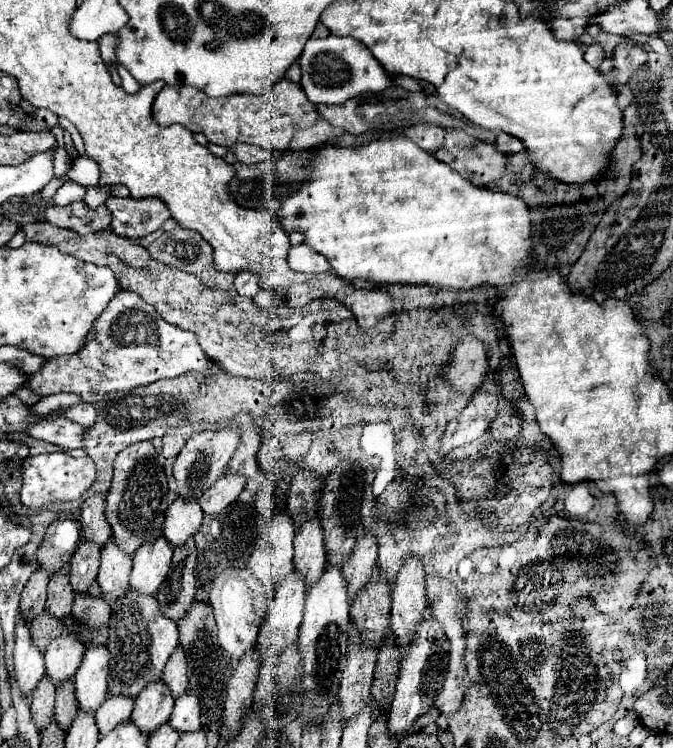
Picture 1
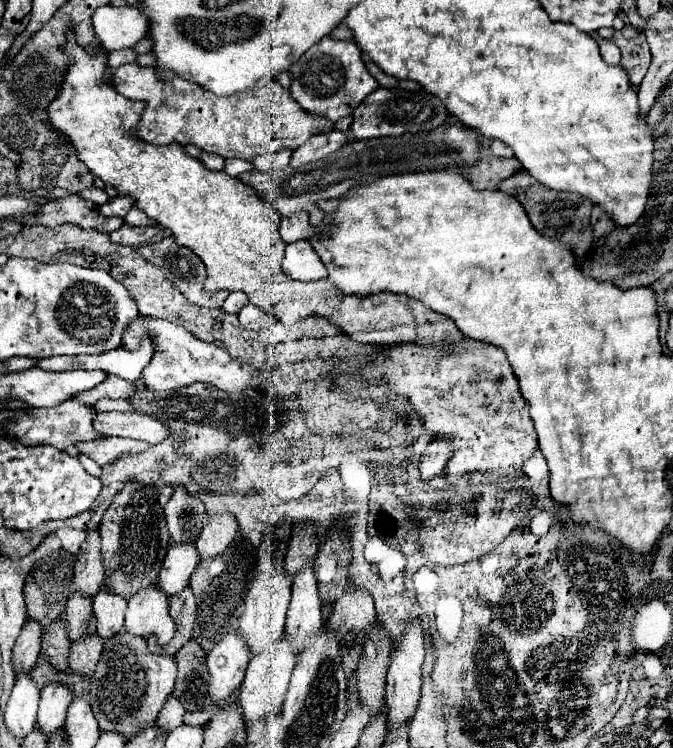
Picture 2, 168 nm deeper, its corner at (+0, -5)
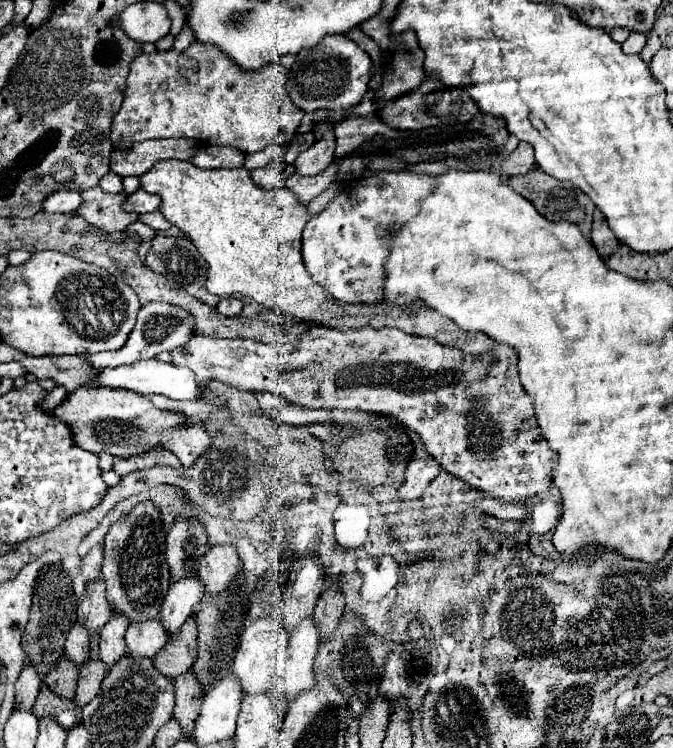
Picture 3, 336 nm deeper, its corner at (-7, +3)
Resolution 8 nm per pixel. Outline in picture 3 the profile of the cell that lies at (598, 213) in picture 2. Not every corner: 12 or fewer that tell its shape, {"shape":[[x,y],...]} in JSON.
{"shape":[[594,210],[592,244],[602,258],[618,248],[600,210]]}

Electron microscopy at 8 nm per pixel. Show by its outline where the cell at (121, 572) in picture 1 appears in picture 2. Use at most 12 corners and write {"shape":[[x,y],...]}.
{"shape":[[103,584],[93,596],[103,640],[123,628],[127,598]]}

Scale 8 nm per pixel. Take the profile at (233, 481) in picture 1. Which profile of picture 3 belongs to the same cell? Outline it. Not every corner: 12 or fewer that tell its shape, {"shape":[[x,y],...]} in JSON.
{"shape":[[214,546],[200,562],[204,592],[218,596],[238,574],[238,552]]}

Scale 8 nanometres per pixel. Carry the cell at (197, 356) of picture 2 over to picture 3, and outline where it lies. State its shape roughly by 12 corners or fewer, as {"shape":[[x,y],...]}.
{"shape":[[398,328],[194,334],[200,384],[390,414],[448,474],[534,502],[558,456],[508,344]]}

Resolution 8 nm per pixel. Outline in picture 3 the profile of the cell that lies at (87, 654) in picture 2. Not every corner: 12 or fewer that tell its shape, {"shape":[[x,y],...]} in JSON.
{"shape":[[88,660],[80,668],[74,702],[80,708],[100,692],[104,664]]}

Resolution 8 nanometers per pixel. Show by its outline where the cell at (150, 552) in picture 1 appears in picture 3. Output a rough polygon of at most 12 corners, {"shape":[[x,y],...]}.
{"shape":[[160,620],[128,626],[132,658],[154,660],[168,638]]}

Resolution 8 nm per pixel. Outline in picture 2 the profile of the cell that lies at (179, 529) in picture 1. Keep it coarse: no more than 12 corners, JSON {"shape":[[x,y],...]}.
{"shape":[[195,542],[169,544],[157,584],[181,592],[199,562]]}

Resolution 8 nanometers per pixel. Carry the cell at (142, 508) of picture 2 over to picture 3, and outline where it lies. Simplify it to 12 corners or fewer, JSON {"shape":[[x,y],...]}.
{"shape":[[138,504],[106,534],[110,610],[158,618],[168,592],[164,524]]}

